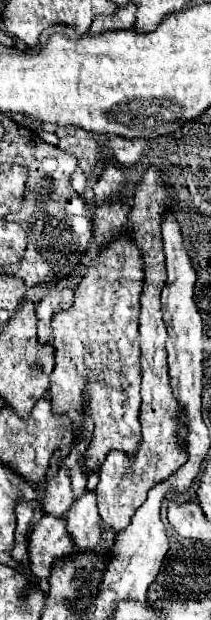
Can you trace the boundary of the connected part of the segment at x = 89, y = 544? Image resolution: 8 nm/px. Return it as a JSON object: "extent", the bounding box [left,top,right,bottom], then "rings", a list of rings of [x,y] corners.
{"extent":[67,492,115,552],"rings":[[[85,492],[67,512],[67,534],[75,542],[77,552],[109,552],[115,534],[103,528],[97,512],[95,492]]]}

